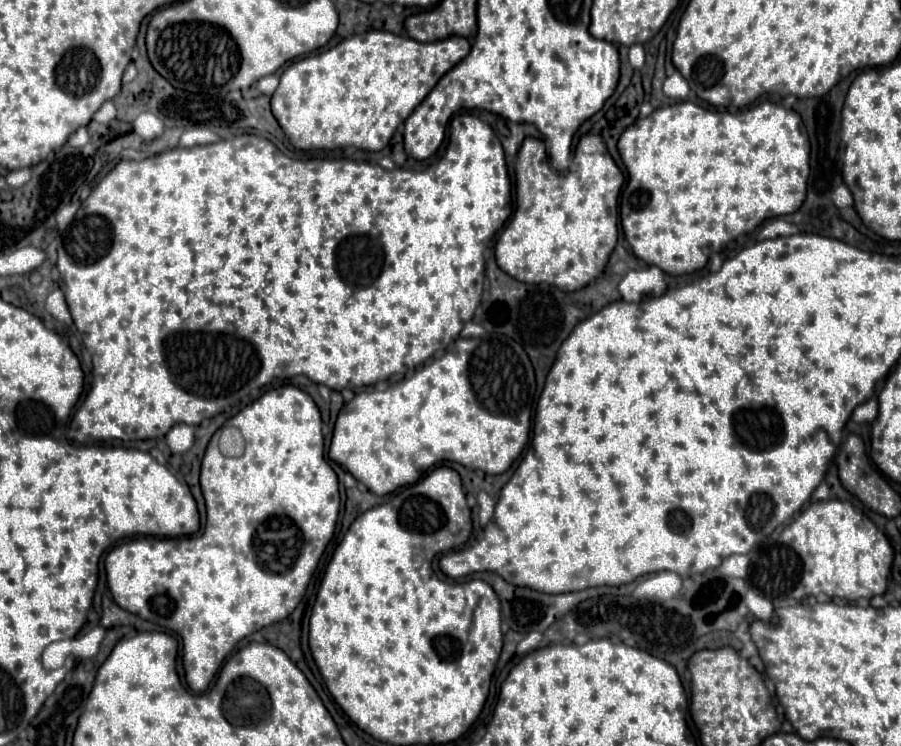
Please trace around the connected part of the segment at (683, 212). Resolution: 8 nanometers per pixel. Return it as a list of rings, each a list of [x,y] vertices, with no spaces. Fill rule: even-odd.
[[[691,101],[673,103],[655,109],[645,119],[637,119],[623,131],[617,147],[629,175],[619,201],[625,239],[641,261],[671,275],[693,273],[705,267],[707,259],[729,241],[753,231],[765,219],[795,213],[805,199],[808,137],[801,131],[799,113],[771,101],[735,113],[710,111]]]

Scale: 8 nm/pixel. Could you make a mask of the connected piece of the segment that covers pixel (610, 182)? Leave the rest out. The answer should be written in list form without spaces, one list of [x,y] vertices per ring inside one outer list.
[[[583,135],[575,149],[569,169],[555,171],[547,161],[545,143],[527,137],[521,145],[515,163],[517,211],[495,245],[497,265],[511,277],[525,283],[549,283],[563,291],[575,291],[595,281],[603,271],[617,243],[617,197],[623,185],[623,173],[607,153],[601,135]]]

